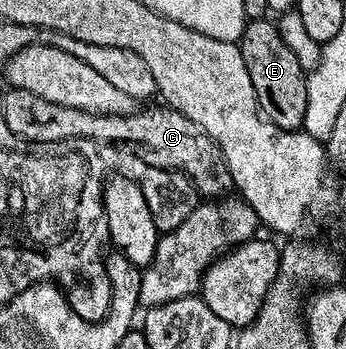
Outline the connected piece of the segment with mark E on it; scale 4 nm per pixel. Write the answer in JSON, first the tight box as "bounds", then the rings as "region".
{"bounds":[240,19,308,130],"region":[[[270,19],[247,20],[240,48],[244,55],[244,67],[248,67],[248,75],[252,75],[252,87],[256,91],[256,99],[258,106],[262,108],[262,114],[272,123],[276,123],[276,127],[301,130],[308,97],[307,70],[300,67],[296,55],[292,55],[291,49],[288,48],[288,43],[280,39],[277,24]]]}

